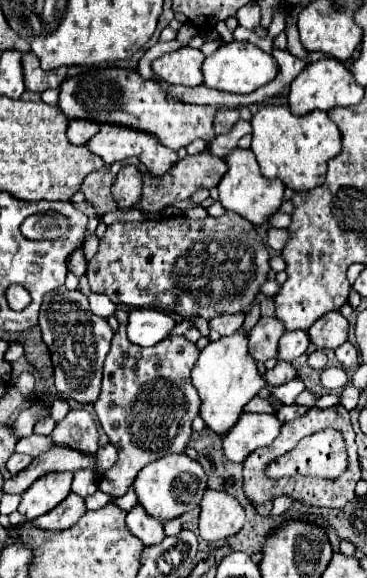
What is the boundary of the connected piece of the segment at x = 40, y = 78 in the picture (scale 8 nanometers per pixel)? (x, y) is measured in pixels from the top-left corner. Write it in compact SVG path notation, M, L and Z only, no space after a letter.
M24 53L22 55L22 67L24 67L24 83L28 91L46 91L46 89L58 89L64 75L60 73L62 69L56 69L54 73L44 73L40 69L40 61L36 61L34 53Z

